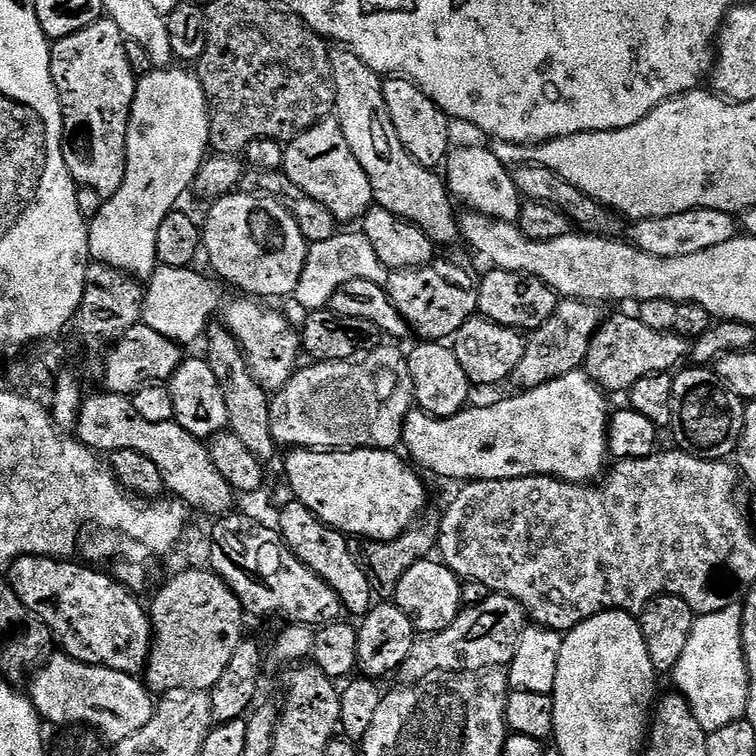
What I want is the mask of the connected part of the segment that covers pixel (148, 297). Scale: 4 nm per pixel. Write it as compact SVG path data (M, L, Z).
M160 264L146 282L141 323L181 346L192 344L205 335L208 319L212 318L216 305L223 303L224 294L228 291L223 281L205 278L197 270Z

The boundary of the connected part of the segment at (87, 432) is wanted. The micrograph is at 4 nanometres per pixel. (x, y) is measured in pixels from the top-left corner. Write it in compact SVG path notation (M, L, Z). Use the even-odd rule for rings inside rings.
M89 395L85 399L78 421L78 439L81 444L97 454L138 450L138 454L146 454L146 458L150 458L150 462L158 466L165 489L175 499L183 500L189 509L201 508L211 518L220 518L233 511L233 488L230 482L226 482L226 478L222 478L222 474L218 474L218 466L214 466L205 441L182 430L182 426L178 426L175 420L146 422L146 418L140 417L138 410L134 410L132 401L127 396L103 395Z

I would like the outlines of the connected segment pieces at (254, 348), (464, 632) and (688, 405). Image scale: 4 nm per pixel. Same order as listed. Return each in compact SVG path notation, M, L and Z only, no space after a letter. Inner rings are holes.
M240 298L244 300L227 301L228 309L224 312L222 323L232 331L232 337L240 343L246 362L254 374L254 378L269 394L275 394L290 382L292 375L298 370L302 357L302 340L292 329L292 324L280 312L267 308L267 303L256 298Z
M499 594L489 595L486 602L461 610L454 622L441 632L421 635L410 650L398 673L405 685L418 684L437 674L471 674L496 670L512 663L518 638L526 626L526 613L517 600Z
M684 366L672 376L672 423L671 431L676 431L679 451L697 456L703 460L727 461L740 446L740 436L744 432L745 401L739 400L729 388L724 387L715 371L708 366Z

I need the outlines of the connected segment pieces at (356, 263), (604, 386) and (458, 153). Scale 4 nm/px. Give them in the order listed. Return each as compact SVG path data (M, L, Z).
M359 231L338 232L335 236L309 245L306 266L294 293L294 300L304 308L303 311L323 311L330 303L335 293L346 282L365 280L375 284L387 285L390 269L374 254L374 246Z
M609 315L590 342L584 368L588 376L605 393L627 393L636 382L640 382L647 376L671 373L689 359L689 341L687 339L684 341L682 337L676 335L675 331L650 330L648 326L642 326L642 322L635 315Z
M491 147L459 148L449 151L446 161L446 187L457 201L464 203L465 209L481 212L495 220L516 224L520 219L522 197L518 186L514 186L514 178L509 165L498 162L494 158Z

